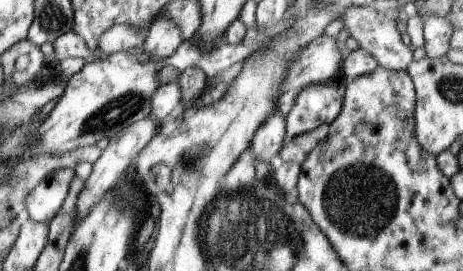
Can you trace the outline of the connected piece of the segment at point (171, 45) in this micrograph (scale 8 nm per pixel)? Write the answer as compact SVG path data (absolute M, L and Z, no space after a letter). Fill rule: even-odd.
M159 17L144 33L141 53L146 58L166 59L177 51L182 42L181 29L175 27L175 23L171 19Z

